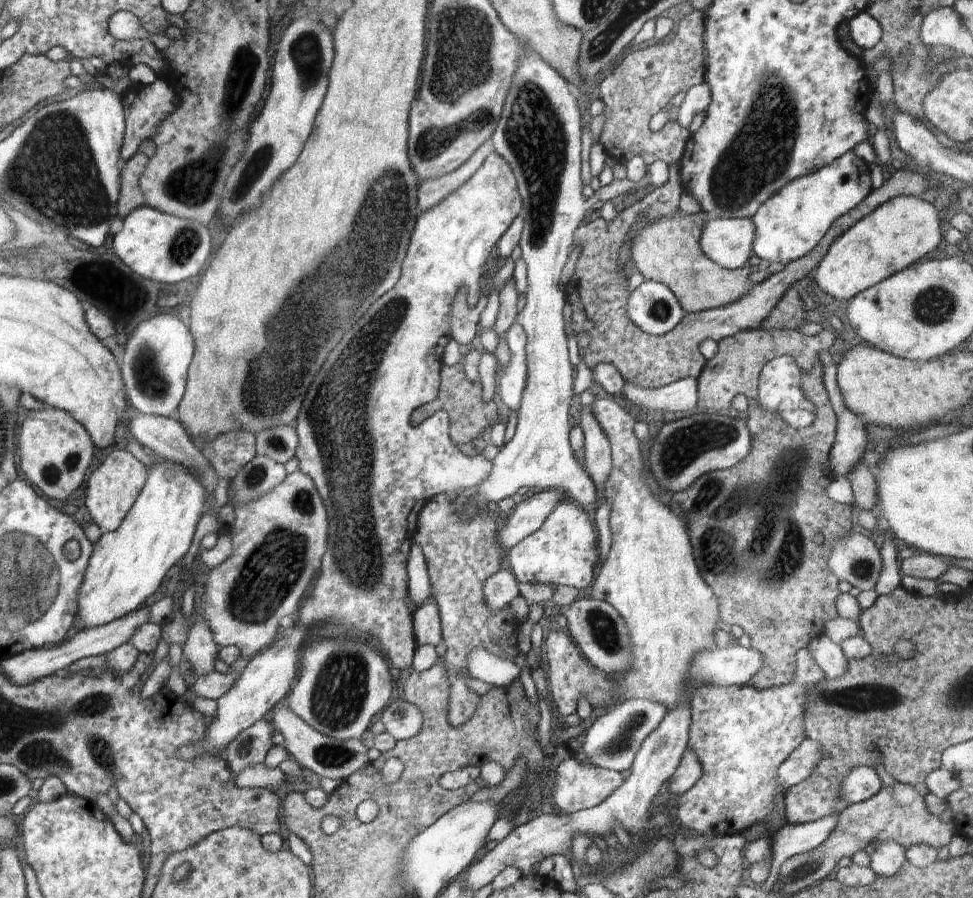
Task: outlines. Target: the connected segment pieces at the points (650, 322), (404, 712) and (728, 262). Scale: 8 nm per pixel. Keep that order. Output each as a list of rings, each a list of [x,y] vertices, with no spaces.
[[[644,280],[628,297],[627,313],[640,330],[664,336],[684,318],[674,293],[661,282]]]
[[[401,699],[392,702],[377,718],[381,719],[386,732],[396,741],[408,740],[416,736],[423,725],[422,714],[418,707]]]
[[[712,218],[706,221],[700,246],[710,260],[727,269],[739,269],[753,256],[756,230],[751,218]]]

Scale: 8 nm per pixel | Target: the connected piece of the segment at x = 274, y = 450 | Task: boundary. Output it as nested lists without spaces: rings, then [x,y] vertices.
[[[272,426],[255,436],[255,452],[258,455],[268,456],[278,464],[286,464],[294,458],[298,444],[298,435],[295,427]]]

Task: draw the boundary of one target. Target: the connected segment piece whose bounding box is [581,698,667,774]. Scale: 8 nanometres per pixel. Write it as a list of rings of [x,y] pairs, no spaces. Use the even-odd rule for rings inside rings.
[[[641,698],[624,699],[588,728],[581,746],[586,758],[592,765],[626,774],[644,739],[662,722],[666,711],[666,706],[659,702]]]

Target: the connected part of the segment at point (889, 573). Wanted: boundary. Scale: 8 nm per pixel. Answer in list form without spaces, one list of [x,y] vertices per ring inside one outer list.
[[[883,525],[879,531],[884,531],[884,544],[880,546],[882,572],[880,572],[875,591],[878,596],[884,596],[901,586],[902,574],[900,574],[900,567],[898,567],[899,558],[896,555],[896,548],[892,544],[893,536]]]

